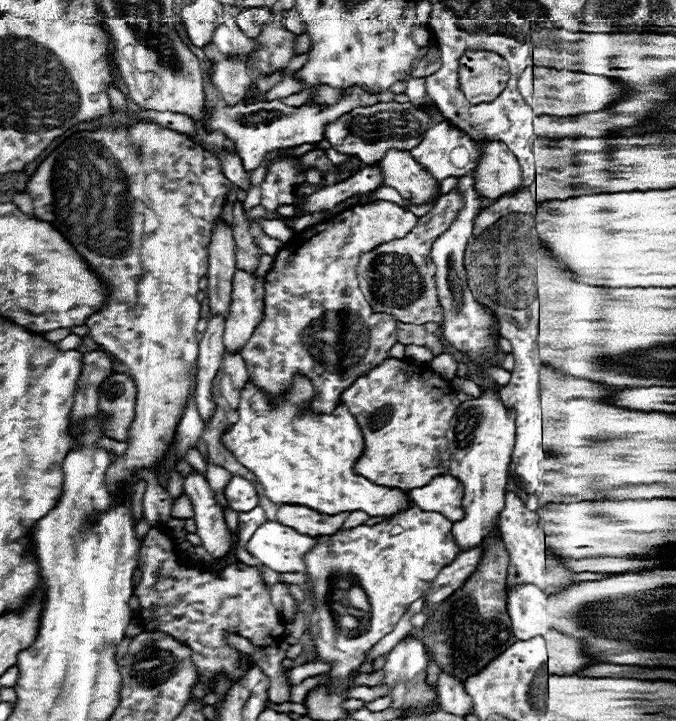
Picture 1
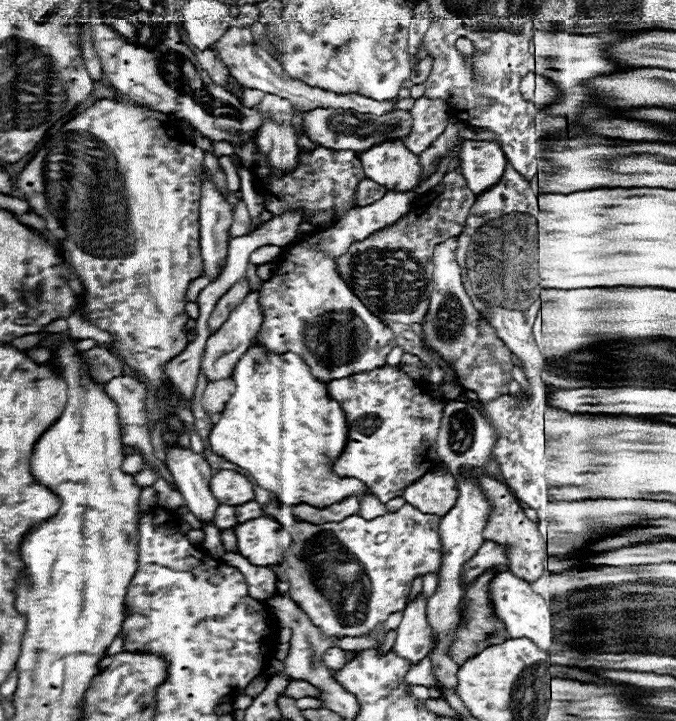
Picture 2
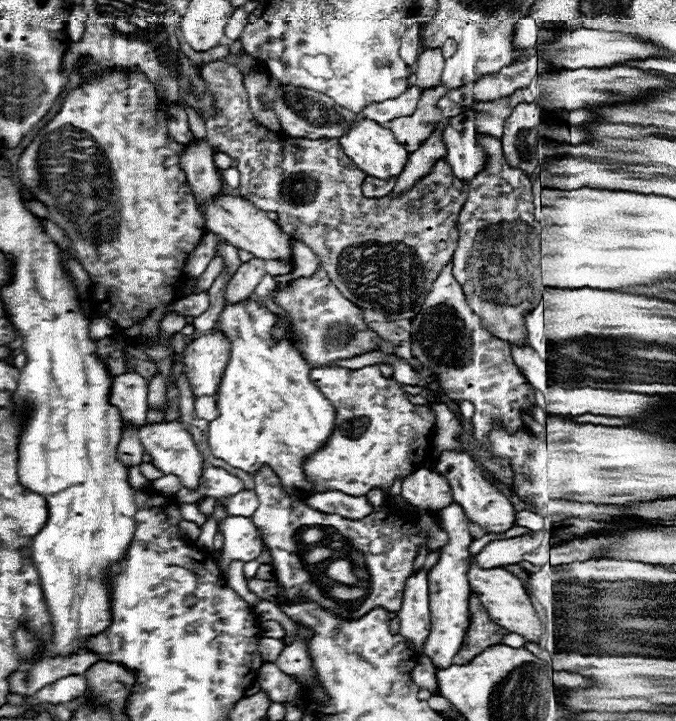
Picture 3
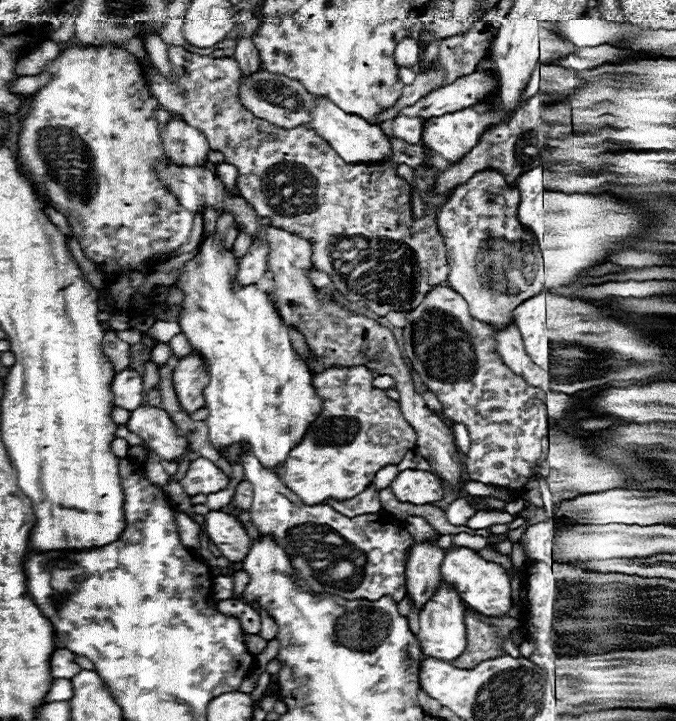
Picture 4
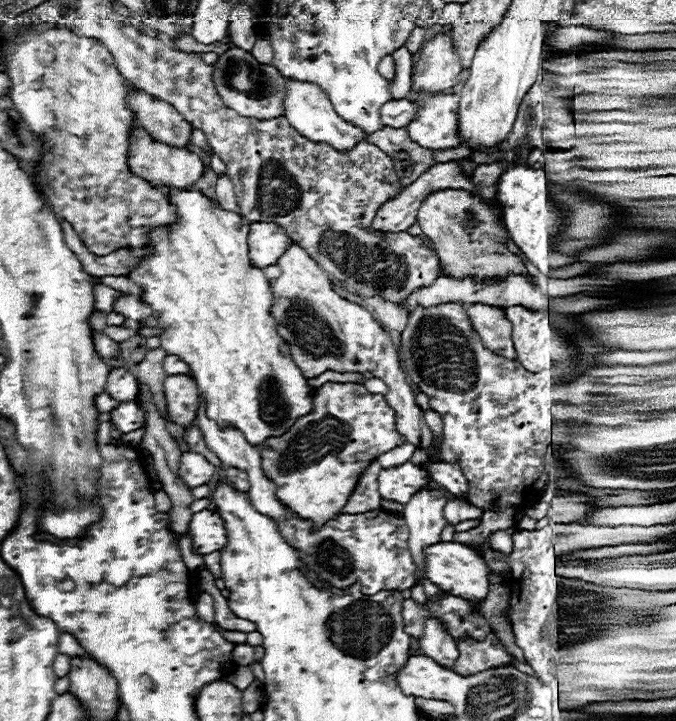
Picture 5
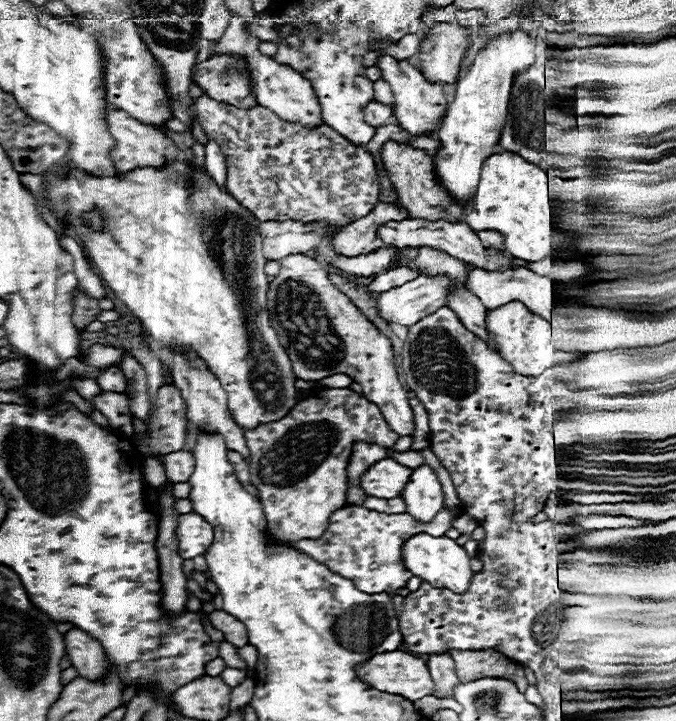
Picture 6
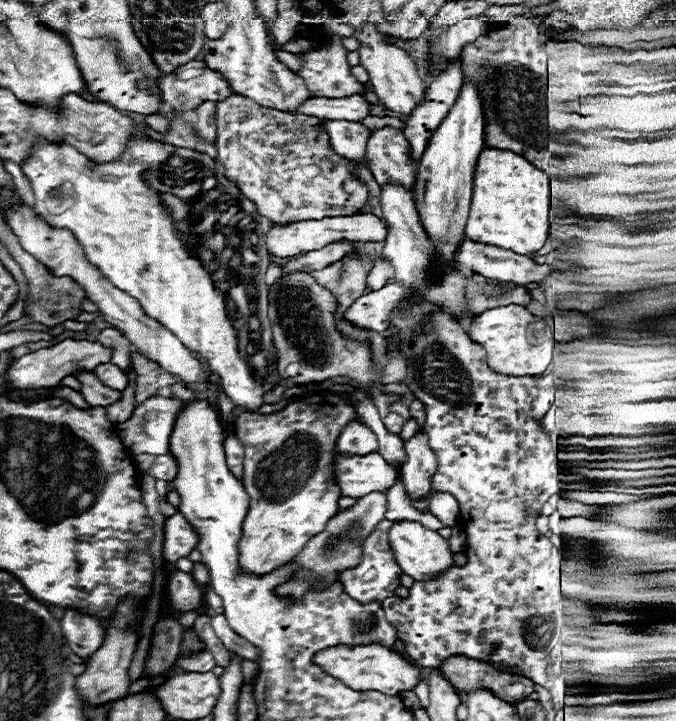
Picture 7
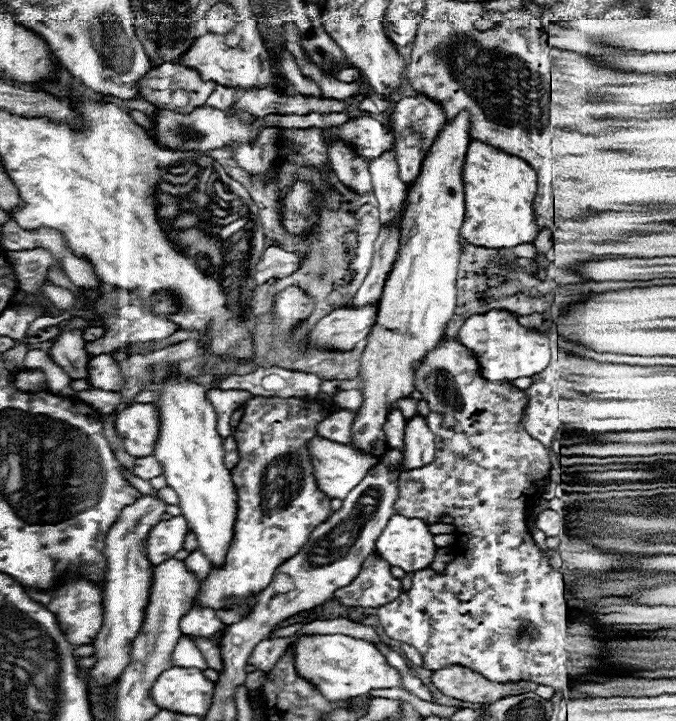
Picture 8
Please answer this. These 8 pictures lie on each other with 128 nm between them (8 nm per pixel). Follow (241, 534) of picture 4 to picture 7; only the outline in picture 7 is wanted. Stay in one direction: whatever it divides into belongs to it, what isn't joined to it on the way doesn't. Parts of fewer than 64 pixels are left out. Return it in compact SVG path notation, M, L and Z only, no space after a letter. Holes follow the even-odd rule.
M176 512L166 520L166 540L164 540L164 558L176 562L182 556L188 556L198 546L198 534L192 524L184 518L182 512Z

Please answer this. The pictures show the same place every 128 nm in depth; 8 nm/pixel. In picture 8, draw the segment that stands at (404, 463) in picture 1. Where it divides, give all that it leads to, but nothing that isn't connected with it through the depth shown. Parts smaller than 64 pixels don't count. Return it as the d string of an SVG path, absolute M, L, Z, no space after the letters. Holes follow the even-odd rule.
M258 396L246 402L244 416L232 430L232 436L240 448L240 464L232 470L232 480L238 488L238 520L234 538L226 556L226 566L210 570L208 580L200 586L196 602L210 608L230 608L240 596L248 596L250 592L258 594L270 584L274 570L284 564L284 560L300 552L312 530L330 518L330 498L316 484L312 458L308 452L308 442L318 436L318 424L330 414L332 410L324 410L322 402L314 399Z

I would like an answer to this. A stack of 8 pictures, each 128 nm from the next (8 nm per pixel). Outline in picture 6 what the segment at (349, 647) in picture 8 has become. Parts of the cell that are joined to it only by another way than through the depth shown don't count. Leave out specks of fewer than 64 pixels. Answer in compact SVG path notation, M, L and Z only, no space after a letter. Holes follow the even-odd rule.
M402 650L374 656L356 672L360 672L360 676L364 676L372 688L400 694L412 702L434 692L434 680L428 672L426 662Z

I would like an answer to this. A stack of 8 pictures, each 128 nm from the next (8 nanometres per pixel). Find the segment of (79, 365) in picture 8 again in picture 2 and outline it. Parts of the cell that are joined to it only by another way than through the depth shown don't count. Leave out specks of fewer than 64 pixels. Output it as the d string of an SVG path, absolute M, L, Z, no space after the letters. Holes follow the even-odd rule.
M168 446L166 450L166 466L174 478L176 488L186 500L190 512L202 522L208 524L214 520L214 512L218 508L218 500L210 492L212 468L204 460L202 454L194 454L192 450L180 446Z

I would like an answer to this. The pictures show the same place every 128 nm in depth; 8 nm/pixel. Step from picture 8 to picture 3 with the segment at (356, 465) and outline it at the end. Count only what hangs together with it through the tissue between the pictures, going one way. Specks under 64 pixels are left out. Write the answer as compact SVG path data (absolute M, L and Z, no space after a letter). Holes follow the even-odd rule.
M420 468L412 476L406 476L402 482L402 498L416 508L432 512L438 512L454 502L448 480L432 468Z

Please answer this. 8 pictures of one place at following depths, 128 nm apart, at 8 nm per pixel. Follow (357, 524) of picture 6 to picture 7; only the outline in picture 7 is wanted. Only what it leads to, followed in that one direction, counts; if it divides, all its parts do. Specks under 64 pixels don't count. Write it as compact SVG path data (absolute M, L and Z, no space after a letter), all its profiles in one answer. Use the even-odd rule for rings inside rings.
M382 520L372 532L370 536L362 542L362 562L356 566L356 568L350 568L350 570L344 570L340 574L340 580L344 584L344 590L354 598L354 600L360 600L362 604L366 604L368 600L386 600L388 596L394 596L396 588L400 586L400 576L402 576L402 570L400 566L396 564L396 558L392 556L392 546L388 542L388 530L392 528L394 522L390 520ZM374 568L374 578L366 578L366 572Z

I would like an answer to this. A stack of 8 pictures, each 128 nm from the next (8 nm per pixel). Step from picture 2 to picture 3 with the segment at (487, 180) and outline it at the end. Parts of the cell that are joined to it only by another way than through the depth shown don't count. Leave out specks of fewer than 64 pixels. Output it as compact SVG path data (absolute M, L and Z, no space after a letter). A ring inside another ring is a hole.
M464 112L450 120L450 126L444 130L446 142L446 162L452 166L458 180L470 182L478 172L484 170L488 162L488 154L476 140L474 114Z

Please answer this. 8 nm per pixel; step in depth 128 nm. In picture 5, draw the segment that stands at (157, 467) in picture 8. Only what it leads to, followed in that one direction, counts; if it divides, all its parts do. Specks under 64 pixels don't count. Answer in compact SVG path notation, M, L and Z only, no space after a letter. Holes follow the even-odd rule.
M184 452L180 458L180 480L188 488L196 488L208 484L214 476L216 468L196 452Z

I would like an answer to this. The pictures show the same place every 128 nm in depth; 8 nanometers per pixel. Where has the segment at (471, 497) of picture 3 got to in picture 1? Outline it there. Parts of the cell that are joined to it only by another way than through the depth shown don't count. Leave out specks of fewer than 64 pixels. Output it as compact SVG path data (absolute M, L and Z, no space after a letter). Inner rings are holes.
M506 492L506 506L498 516L498 530L510 554L506 584L508 586L534 584L538 588L544 588L546 586L546 564L544 564L546 552L544 552L544 530L540 526L538 514L528 510L526 504L514 492Z

